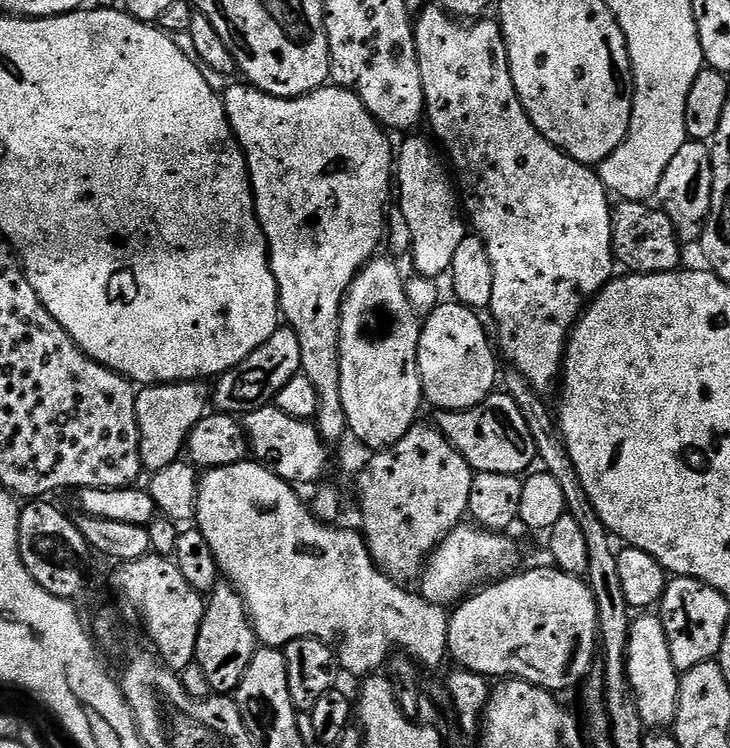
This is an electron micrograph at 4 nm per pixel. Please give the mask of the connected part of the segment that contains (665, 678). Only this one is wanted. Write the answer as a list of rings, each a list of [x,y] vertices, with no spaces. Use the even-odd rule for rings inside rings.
[[[640,614],[632,621],[628,635],[628,677],[645,729],[668,730],[676,723],[682,673],[674,666],[674,658],[670,658],[663,619],[652,615],[656,614]]]

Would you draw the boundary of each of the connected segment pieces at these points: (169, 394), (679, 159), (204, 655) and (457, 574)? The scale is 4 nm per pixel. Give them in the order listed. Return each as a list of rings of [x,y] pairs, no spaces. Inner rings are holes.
[[[189,380],[183,384],[149,384],[141,387],[136,394],[141,465],[153,474],[179,461],[188,443],[188,436],[209,408],[209,385],[199,380]]]
[[[689,140],[674,154],[670,166],[662,174],[662,182],[658,182],[655,199],[659,207],[674,222],[681,241],[699,241],[704,223],[710,214],[710,198],[712,197],[712,150],[707,143]]]
[[[217,587],[207,601],[195,658],[195,663],[202,666],[212,691],[216,694],[235,693],[258,647],[256,630],[240,593],[231,587],[224,587]]]
[[[468,522],[453,528],[449,536],[432,553],[422,573],[424,599],[431,604],[456,606],[476,588],[475,584],[480,586],[485,582],[503,580],[519,573],[522,568],[520,548],[510,537],[508,534],[481,530]]]

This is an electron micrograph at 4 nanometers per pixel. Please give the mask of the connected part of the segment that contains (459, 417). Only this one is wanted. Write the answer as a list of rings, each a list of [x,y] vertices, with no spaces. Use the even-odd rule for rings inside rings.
[[[503,390],[493,391],[491,396],[473,408],[461,412],[440,410],[435,415],[435,427],[452,443],[454,450],[462,454],[464,461],[472,467],[473,473],[520,476],[533,467],[532,463],[537,463],[534,434],[530,434],[530,426],[526,426],[526,418],[522,418],[518,402],[514,402],[514,398],[510,398]]]

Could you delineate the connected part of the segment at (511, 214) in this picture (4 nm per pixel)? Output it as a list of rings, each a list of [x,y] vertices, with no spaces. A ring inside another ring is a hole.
[[[439,6],[424,8],[414,20],[416,33],[416,53],[420,59],[420,73],[422,74],[422,90],[424,91],[424,110],[426,113],[427,127],[432,127],[431,135],[438,141],[439,147],[446,153],[447,159],[452,159],[451,167],[454,169],[455,179],[458,181],[458,196],[462,201],[463,211],[466,213],[467,223],[471,231],[484,239],[486,250],[490,254],[490,262],[494,266],[494,298],[490,315],[496,323],[496,332],[500,335],[498,348],[509,361],[511,367],[525,376],[535,392],[548,394],[558,384],[558,377],[564,367],[564,350],[568,347],[568,337],[572,335],[572,329],[576,321],[580,319],[582,309],[591,301],[596,293],[608,285],[613,279],[612,264],[614,265],[614,253],[612,251],[612,208],[610,193],[601,182],[599,175],[589,165],[578,163],[572,156],[567,156],[561,148],[556,148],[534,126],[534,122],[528,117],[528,112],[522,106],[518,98],[518,90],[514,86],[514,78],[510,74],[510,62],[508,51],[504,41],[504,31],[500,28],[499,19],[480,18],[475,22],[461,22],[453,18]]]

